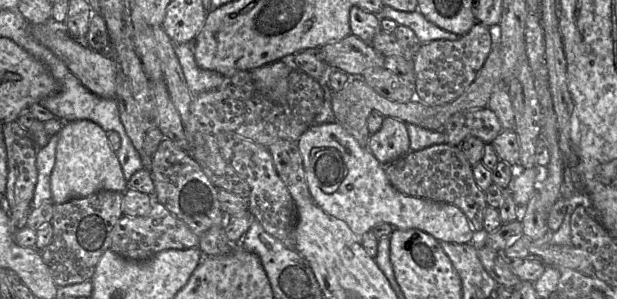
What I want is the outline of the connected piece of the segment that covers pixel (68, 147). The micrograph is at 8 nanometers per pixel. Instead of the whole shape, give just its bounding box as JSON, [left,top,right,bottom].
[50,120,128,204]

